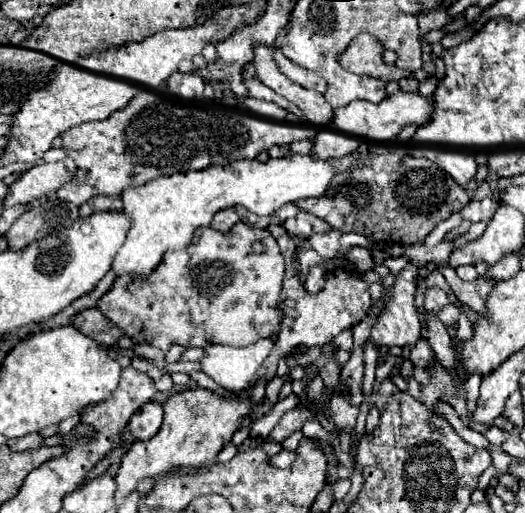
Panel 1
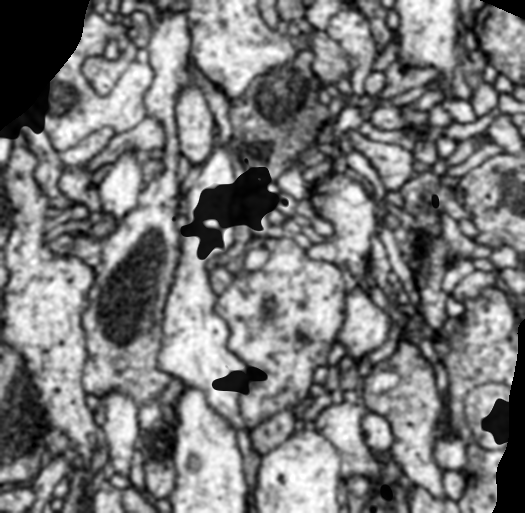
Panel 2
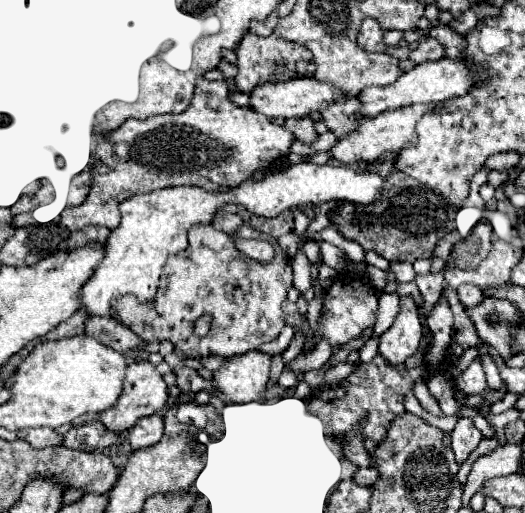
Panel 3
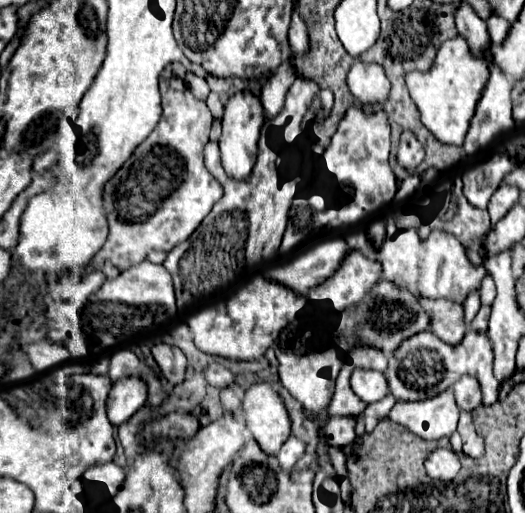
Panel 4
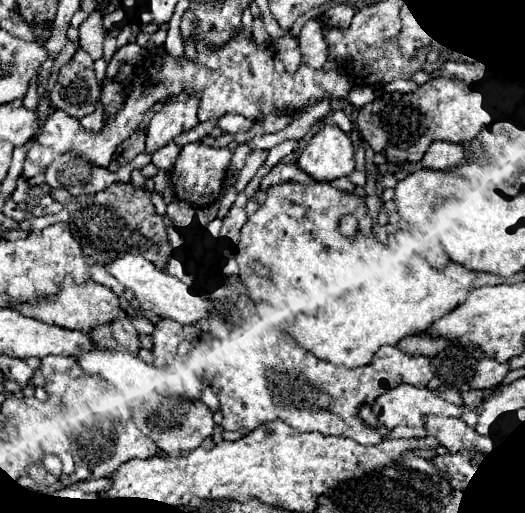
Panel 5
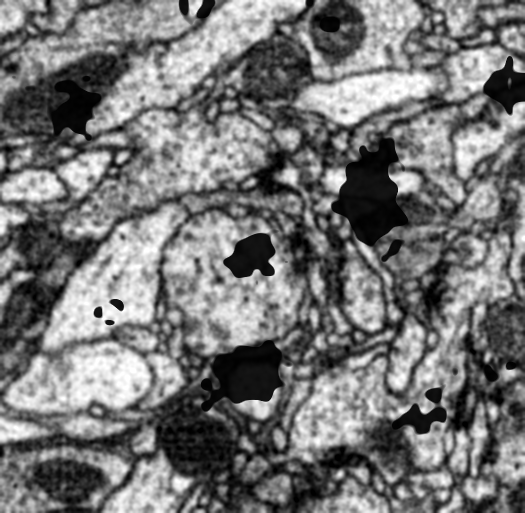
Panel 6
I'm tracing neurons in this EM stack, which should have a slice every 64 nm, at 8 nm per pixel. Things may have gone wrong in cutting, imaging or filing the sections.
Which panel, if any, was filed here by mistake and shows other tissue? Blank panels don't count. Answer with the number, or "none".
4

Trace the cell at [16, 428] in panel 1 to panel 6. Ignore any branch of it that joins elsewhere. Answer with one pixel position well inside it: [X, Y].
[104, 373]

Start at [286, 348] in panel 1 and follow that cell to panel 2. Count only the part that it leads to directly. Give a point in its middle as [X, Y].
[345, 203]

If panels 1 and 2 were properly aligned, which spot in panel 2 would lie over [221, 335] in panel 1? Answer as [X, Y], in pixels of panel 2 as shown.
[327, 330]

